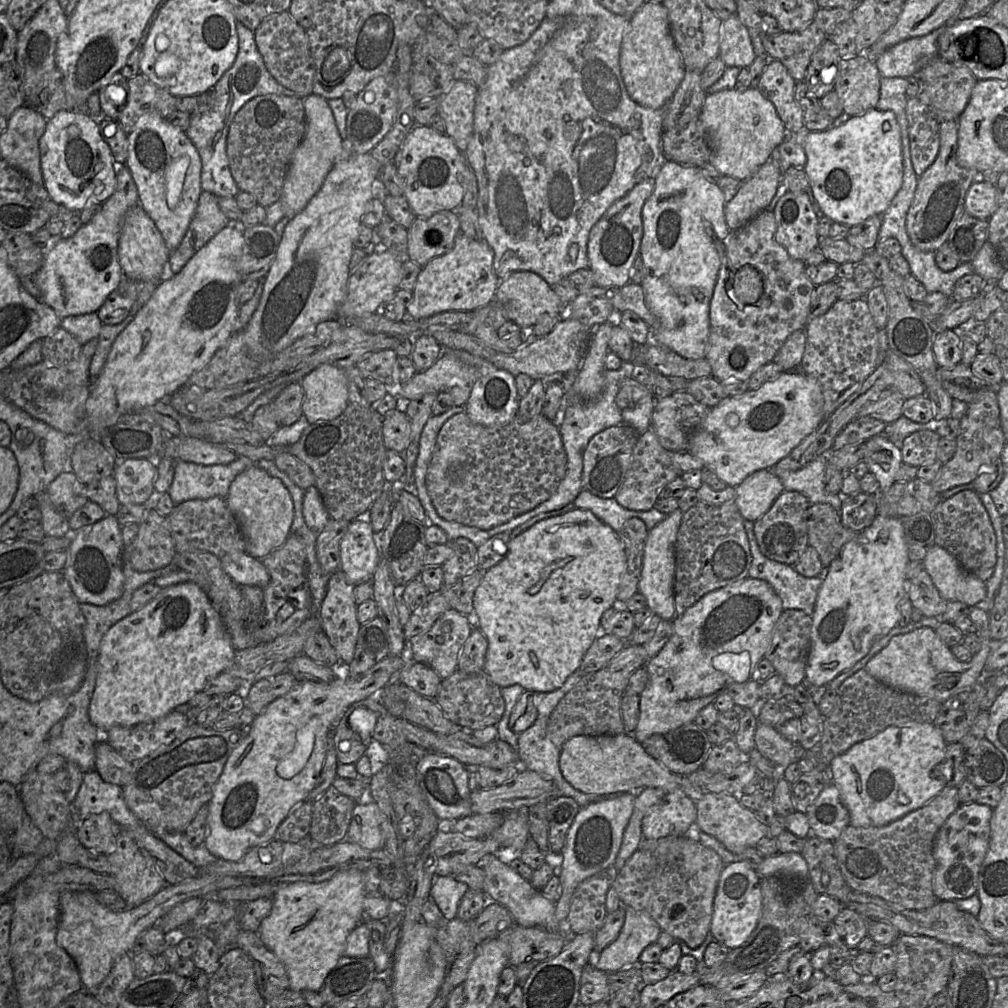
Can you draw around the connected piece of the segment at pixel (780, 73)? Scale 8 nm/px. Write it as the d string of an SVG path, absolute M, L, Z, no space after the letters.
M768 60L756 87L774 105L788 134L805 131L803 113L795 100L796 83L780 61Z

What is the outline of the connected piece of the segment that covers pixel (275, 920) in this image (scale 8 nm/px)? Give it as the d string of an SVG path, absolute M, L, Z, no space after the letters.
M357 869L339 872L318 883L278 885L272 896L271 912L262 920L258 933L263 944L284 965L291 990L322 990L327 975L344 956L349 934L365 919L365 896L364 871Z

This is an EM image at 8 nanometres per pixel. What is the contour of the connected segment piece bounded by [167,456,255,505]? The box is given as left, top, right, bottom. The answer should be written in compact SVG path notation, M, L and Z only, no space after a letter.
M237 456L229 464L216 465L176 461L167 492L175 505L193 499L226 498L234 478L252 464L255 463L245 456Z

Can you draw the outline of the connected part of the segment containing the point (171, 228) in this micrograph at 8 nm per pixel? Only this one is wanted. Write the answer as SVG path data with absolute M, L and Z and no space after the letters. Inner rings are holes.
M157 113L143 115L134 130L128 134L128 142L128 157L125 165L136 183L139 204L154 221L169 251L173 251L185 236L202 192L202 162L198 150L184 131L173 126ZM181 157L188 157L190 164L180 200L174 209L170 209L166 200L166 169L173 160Z

